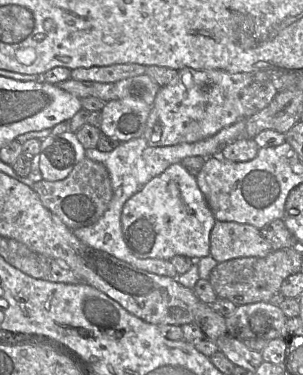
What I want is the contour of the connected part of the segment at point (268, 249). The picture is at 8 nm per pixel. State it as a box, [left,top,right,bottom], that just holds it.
[210,221,273,263]

